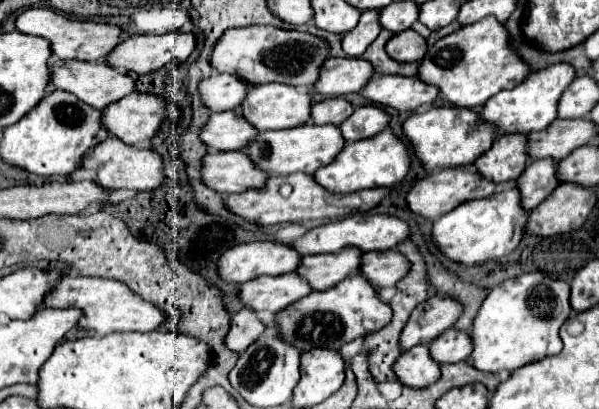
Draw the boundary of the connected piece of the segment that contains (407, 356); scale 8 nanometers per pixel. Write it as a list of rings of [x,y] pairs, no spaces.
[[[415,345],[409,351],[403,351],[393,365],[393,371],[399,381],[409,387],[427,387],[441,379],[441,365],[431,357],[427,345]]]

